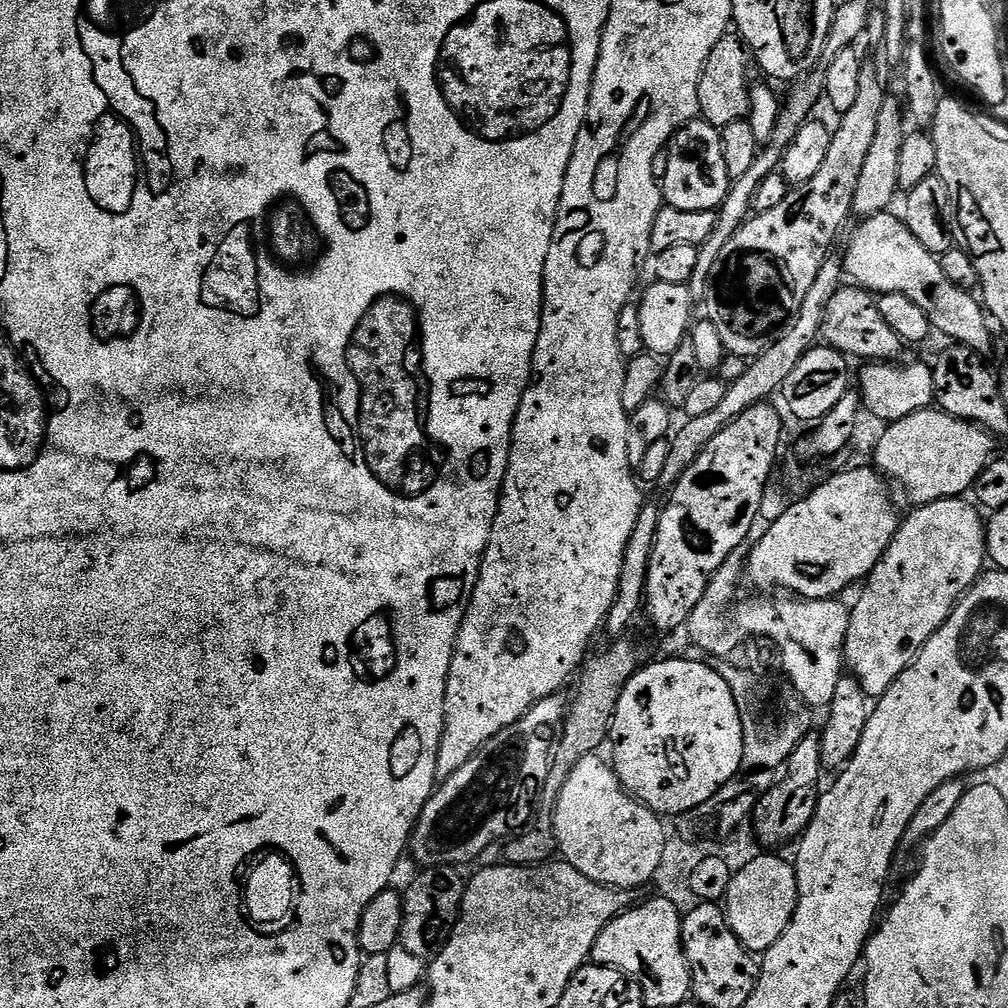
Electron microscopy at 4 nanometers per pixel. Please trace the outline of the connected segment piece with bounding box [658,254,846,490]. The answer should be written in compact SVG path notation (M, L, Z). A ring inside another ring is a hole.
M836 254L829 255L828 259L822 262L822 270L818 270L818 278L814 278L814 286L810 286L806 302L802 302L802 310L792 329L781 340L774 342L774 346L766 349L761 356L755 357L749 363L746 374L738 378L738 382L728 385L726 398L722 398L721 404L711 414L702 414L693 420L685 419L684 425L681 428L679 425L671 433L668 440L670 455L667 456L666 466L662 469L658 481L659 487L664 487L664 490L671 489L672 485L679 482L686 469L696 461L698 454L702 454L702 450L706 450L706 446L710 446L710 442L714 442L714 438L718 438L718 434L722 434L722 430L726 430L726 426L734 422L734 418L738 418L756 404L765 403L772 398L768 396L774 395L775 392L777 395L783 389L786 378L790 378L790 373L794 371L794 366L798 366L798 362L802 362L804 355L817 343L830 298L834 298L834 294L842 286L843 280L840 279L845 279L845 276L843 259L839 255L836 257Z

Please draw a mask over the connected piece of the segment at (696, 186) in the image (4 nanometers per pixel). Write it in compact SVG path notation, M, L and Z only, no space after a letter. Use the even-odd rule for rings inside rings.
M702 118L691 120L689 124L679 128L672 137L667 149L666 160L668 165L664 168L662 176L662 200L665 205L674 210L710 210L716 212L724 199L728 197L730 181L726 174L726 157L722 154L722 138L720 129L707 124Z

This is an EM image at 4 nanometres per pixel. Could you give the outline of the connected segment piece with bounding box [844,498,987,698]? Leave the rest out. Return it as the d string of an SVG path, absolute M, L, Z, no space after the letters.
M941 498L932 504L917 507L916 513L901 523L896 537L888 544L884 557L863 581L864 589L861 590L856 605L851 605L844 658L847 671L855 676L869 698L882 697L886 690L890 690L893 682L915 662L928 639L945 624L956 605L960 603L960 599L985 571L986 520L966 501L964 498Z

